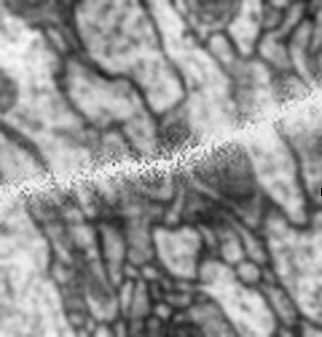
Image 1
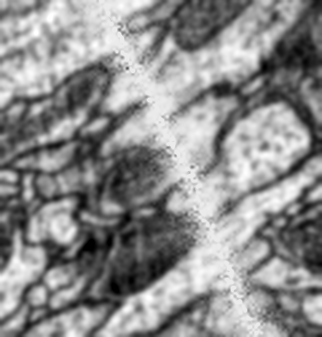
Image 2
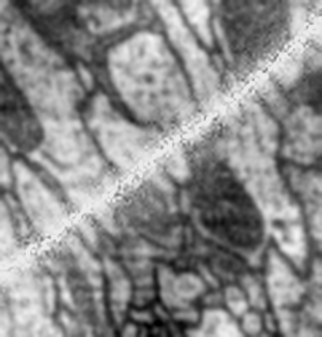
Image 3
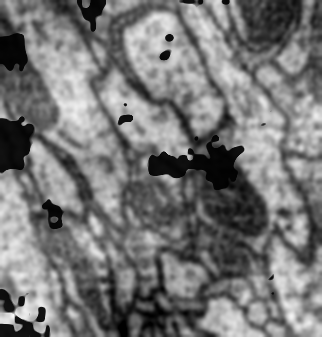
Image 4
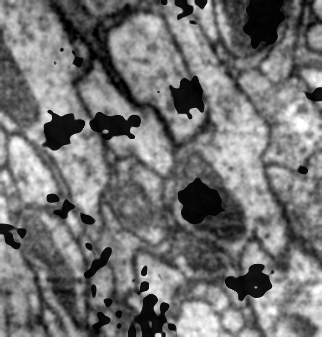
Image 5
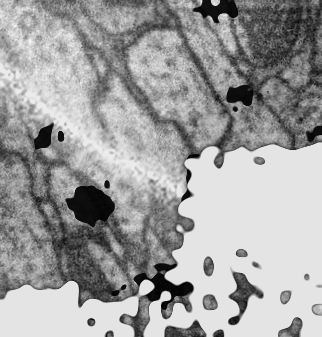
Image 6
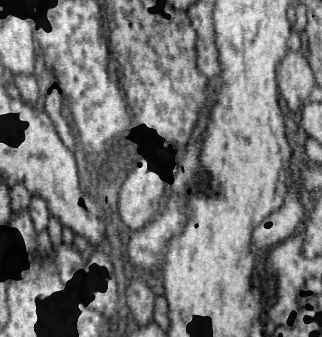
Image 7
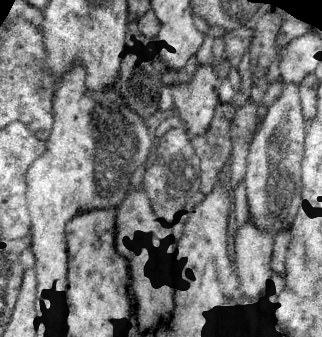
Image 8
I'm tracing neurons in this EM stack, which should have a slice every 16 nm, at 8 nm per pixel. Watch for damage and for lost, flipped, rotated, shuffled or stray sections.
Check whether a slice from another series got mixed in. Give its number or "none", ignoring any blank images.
7

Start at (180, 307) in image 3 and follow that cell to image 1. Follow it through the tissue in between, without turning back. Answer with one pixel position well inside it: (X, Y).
(180, 250)

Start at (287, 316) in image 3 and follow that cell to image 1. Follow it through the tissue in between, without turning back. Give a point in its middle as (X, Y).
(311, 263)

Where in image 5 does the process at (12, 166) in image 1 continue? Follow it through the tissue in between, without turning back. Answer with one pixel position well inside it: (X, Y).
(36, 183)

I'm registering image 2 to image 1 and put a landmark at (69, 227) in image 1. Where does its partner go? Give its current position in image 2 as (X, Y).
(65, 114)

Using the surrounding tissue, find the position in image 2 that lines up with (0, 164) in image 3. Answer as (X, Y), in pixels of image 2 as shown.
(157, 12)

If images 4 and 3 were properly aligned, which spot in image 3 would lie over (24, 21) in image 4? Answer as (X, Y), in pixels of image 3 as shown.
(8, 40)

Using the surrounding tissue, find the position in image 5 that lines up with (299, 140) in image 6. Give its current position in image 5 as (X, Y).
(275, 131)

